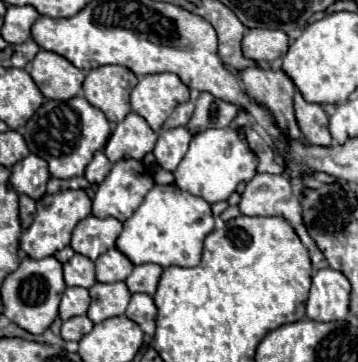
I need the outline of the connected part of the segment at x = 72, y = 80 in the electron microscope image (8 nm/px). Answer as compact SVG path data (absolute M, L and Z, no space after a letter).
M41 49L31 61L29 73L47 99L71 99L81 95L85 73L63 55Z

